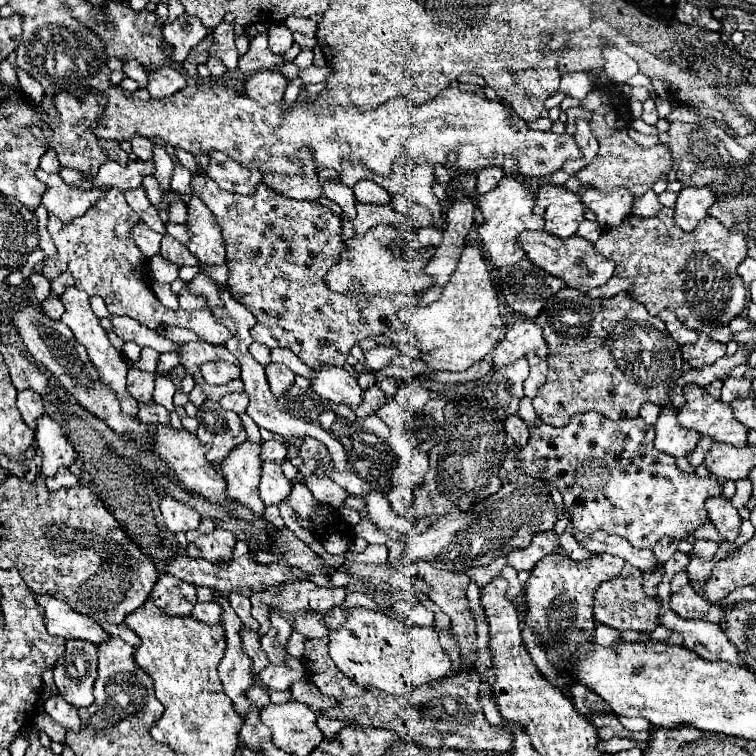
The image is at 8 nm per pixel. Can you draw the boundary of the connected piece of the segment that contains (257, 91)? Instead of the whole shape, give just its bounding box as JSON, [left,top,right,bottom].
[245,70,287,106]

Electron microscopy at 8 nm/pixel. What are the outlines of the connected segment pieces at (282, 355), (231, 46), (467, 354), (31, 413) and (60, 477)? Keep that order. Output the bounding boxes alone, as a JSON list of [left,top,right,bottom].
[[271,348,313,380],[209,22,239,70],[407,246,505,372],[17,390,45,428],[47,468,79,490]]

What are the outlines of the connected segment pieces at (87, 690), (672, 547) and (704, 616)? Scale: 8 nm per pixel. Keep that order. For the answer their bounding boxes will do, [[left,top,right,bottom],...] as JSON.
[[53,640,97,708],[653,538,677,562],[671,584,725,624]]

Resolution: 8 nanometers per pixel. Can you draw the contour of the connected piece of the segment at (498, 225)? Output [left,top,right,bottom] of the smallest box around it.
[477,176,543,266]

